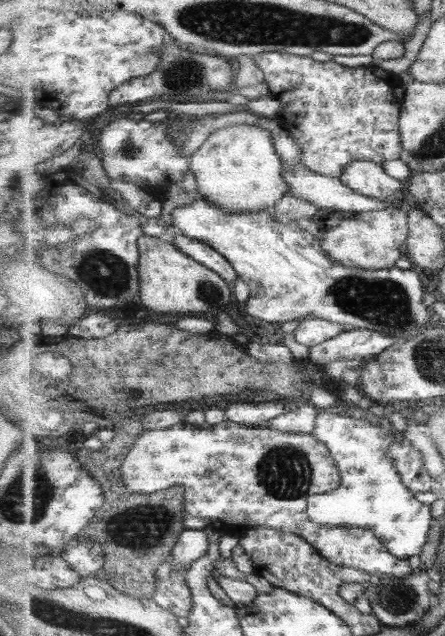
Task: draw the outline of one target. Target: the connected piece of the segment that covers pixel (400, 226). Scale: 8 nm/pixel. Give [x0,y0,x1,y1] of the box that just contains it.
[320,207,411,269]

